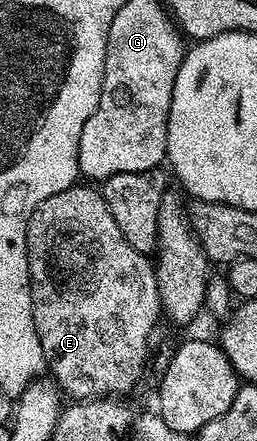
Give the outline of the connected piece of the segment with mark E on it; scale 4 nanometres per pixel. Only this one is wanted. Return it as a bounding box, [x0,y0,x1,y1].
[27,183,161,399]

